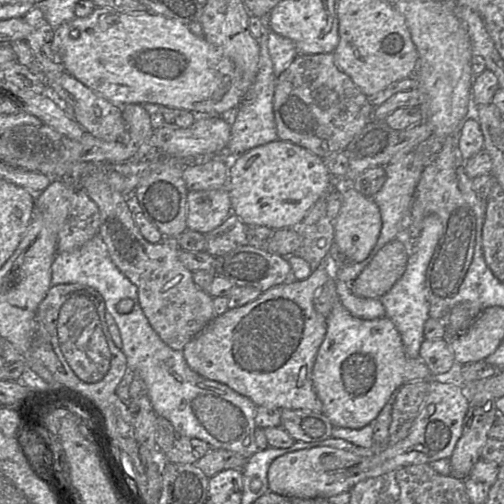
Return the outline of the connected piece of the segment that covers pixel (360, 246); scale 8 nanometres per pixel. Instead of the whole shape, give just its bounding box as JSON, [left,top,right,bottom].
[334,186,382,262]

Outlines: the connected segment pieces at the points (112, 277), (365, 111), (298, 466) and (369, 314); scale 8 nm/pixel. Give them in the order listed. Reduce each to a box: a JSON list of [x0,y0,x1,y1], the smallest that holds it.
[[51,234,259,459],[274,53,373,158],[268,378,469,498],[335,279,386,320]]

